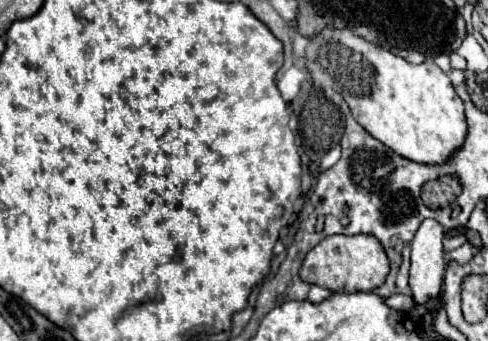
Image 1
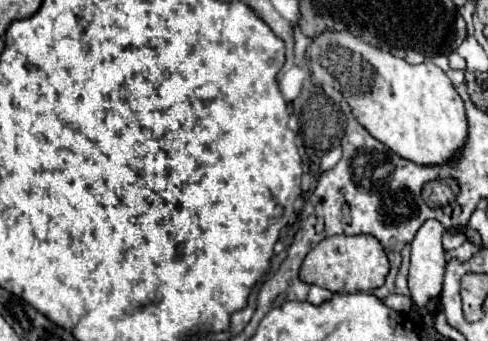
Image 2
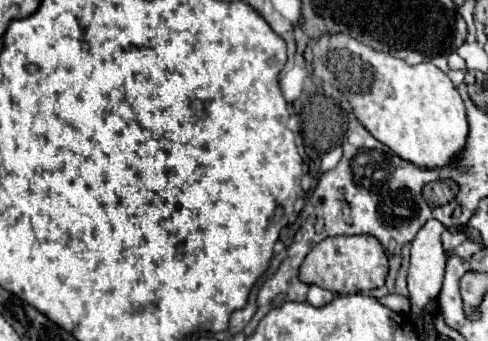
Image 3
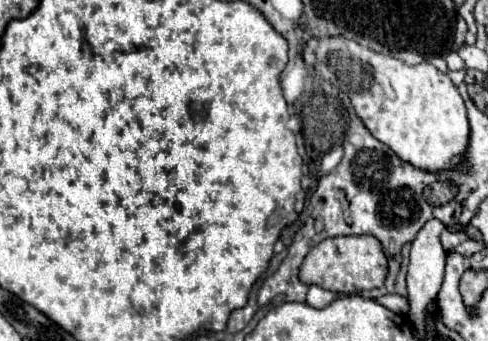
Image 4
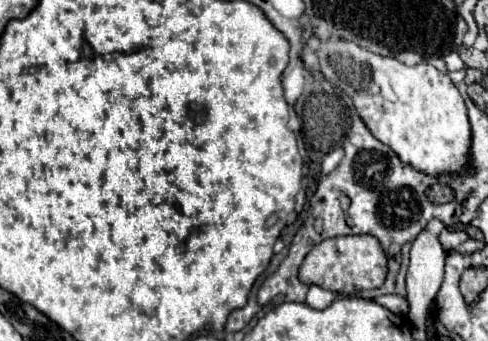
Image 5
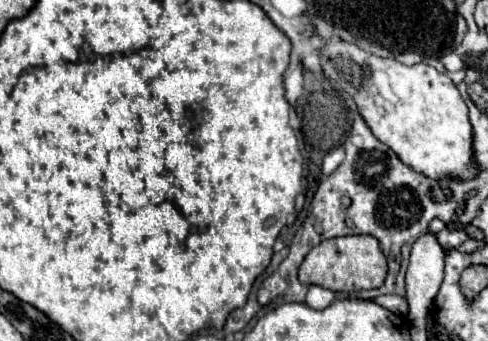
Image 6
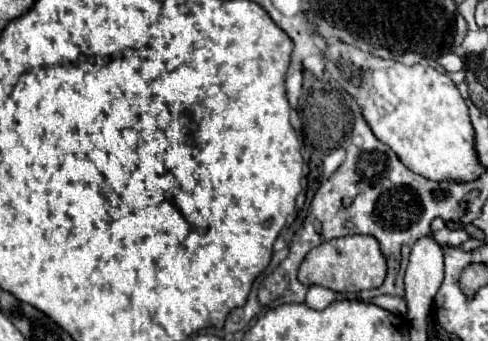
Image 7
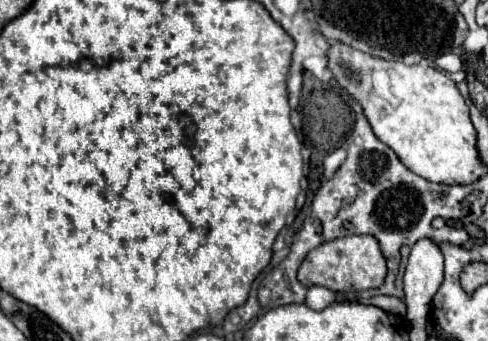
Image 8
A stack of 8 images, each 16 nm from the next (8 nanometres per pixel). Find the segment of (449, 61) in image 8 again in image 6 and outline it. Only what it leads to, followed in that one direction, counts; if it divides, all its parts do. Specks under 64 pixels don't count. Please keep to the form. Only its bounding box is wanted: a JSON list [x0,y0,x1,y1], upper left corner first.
[442,52,464,72]

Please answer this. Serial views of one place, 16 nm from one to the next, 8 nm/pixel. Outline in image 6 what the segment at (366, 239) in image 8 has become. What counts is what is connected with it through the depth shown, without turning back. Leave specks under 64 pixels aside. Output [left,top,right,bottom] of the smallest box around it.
[298,236,386,294]

